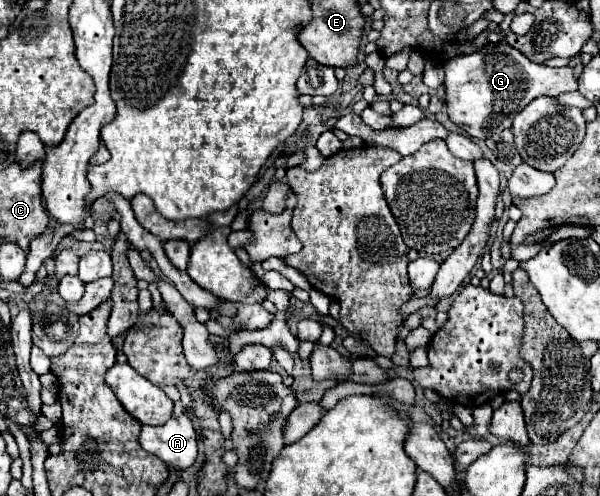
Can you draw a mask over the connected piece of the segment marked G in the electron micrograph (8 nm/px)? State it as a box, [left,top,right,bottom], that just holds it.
[446,42,578,140]

